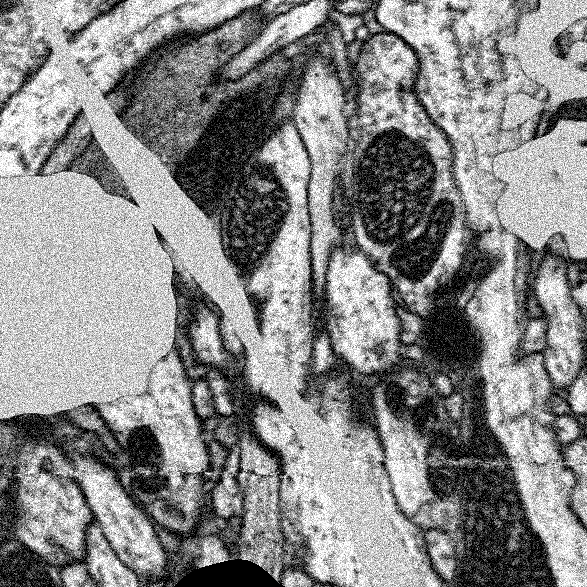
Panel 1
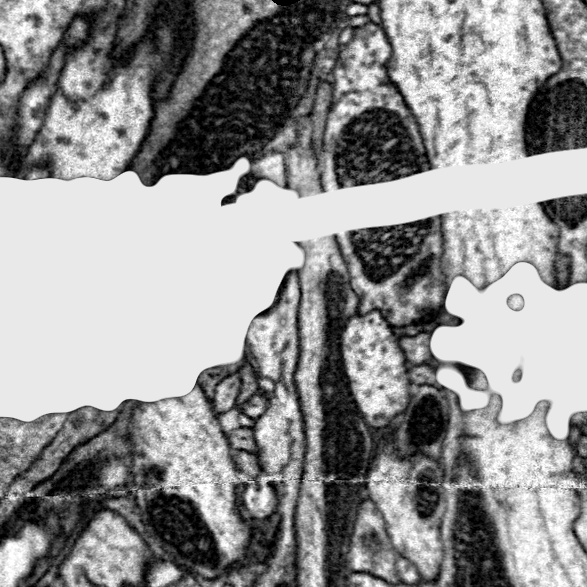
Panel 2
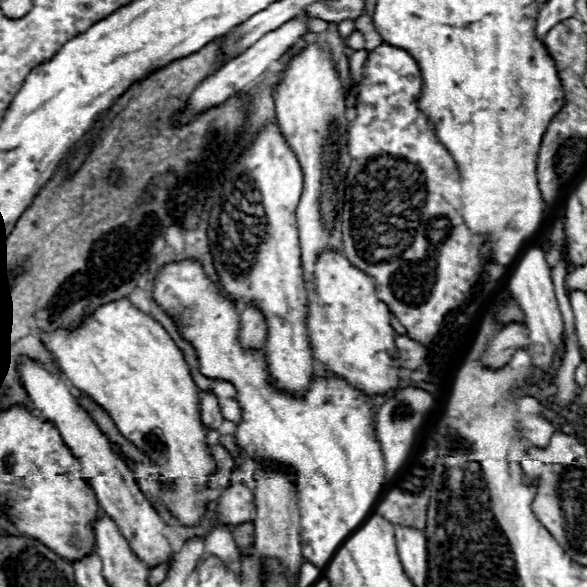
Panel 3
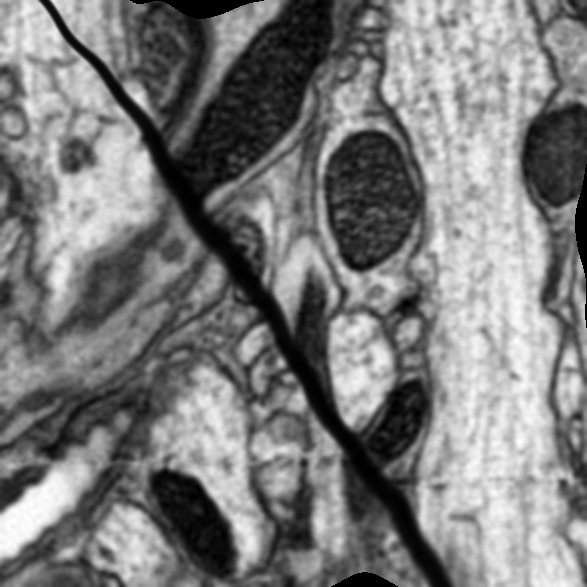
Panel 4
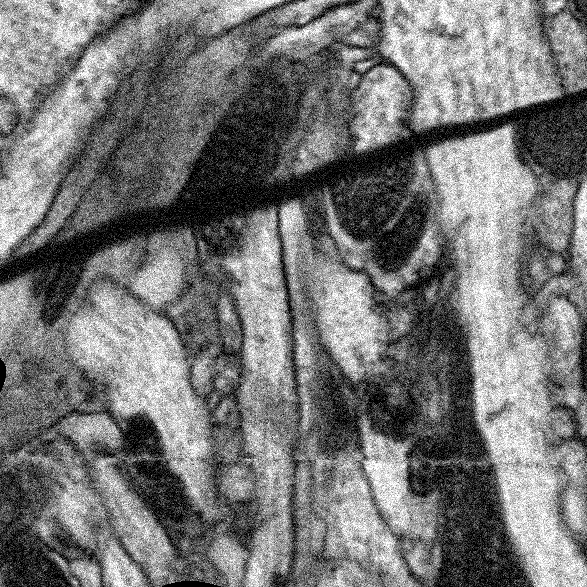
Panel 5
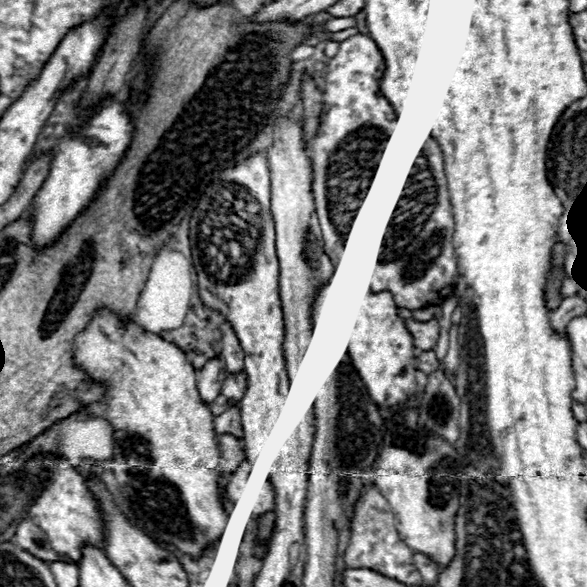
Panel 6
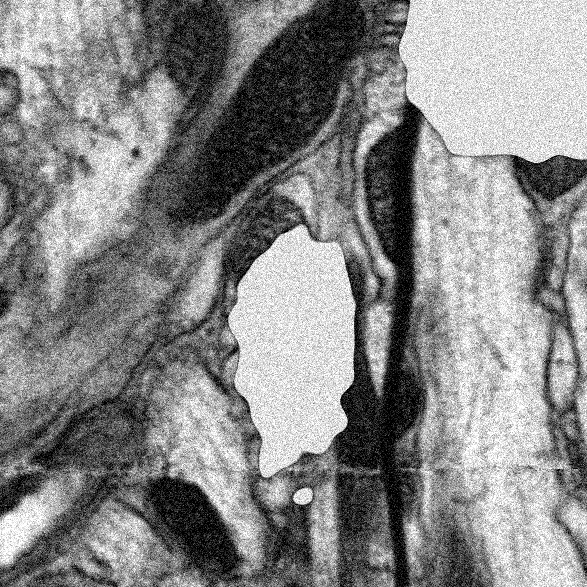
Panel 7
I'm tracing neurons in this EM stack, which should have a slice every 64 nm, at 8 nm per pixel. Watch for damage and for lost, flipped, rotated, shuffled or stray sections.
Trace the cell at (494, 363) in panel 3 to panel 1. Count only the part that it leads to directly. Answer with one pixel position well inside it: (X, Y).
(536, 337)

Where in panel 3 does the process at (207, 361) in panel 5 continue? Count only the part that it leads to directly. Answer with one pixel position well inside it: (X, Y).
(211, 410)

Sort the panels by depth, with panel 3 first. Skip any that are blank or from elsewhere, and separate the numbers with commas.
3, 1, 5, 6, 2, 7, 4

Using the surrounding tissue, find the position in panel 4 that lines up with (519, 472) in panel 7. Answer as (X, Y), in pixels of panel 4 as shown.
(521, 484)

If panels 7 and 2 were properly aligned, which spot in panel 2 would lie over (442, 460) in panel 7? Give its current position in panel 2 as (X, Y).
(465, 477)

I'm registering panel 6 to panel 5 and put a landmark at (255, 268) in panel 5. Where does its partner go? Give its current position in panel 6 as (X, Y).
(253, 292)

